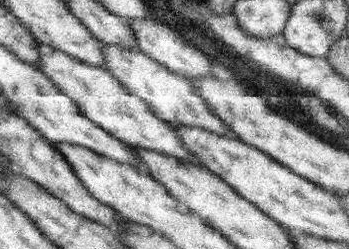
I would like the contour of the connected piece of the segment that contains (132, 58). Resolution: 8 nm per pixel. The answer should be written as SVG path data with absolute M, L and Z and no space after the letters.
M105 43L103 50L105 50L107 60L105 69L109 70L123 83L127 91L147 100L147 103L151 104L155 115L162 117L174 126L182 124L191 128L205 128L207 131L213 131L216 135L238 139L236 131L211 110L209 102L199 94L193 80L172 72L170 68L165 67L151 56L145 55L140 50L133 49L131 51L131 49L107 45L107 43Z

